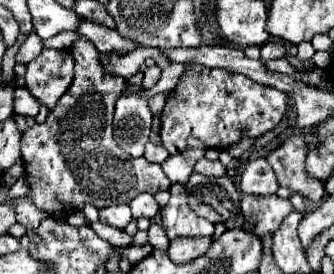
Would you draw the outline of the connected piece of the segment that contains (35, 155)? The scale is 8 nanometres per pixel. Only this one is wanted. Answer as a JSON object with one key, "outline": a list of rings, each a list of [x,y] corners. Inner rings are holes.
{"outline":[[[79,38],[73,44],[71,52],[75,60],[75,78],[69,90],[61,96],[61,100],[51,110],[47,120],[43,124],[35,124],[29,130],[25,130],[21,138],[21,158],[25,168],[25,180],[29,184],[25,198],[29,198],[47,216],[57,218],[57,216],[67,216],[71,212],[81,212],[85,204],[105,208],[111,204],[127,204],[139,192],[155,194],[159,190],[167,190],[171,182],[167,180],[167,176],[163,176],[161,164],[147,162],[145,158],[129,158],[127,152],[123,152],[113,140],[113,128],[111,128],[113,108],[115,108],[115,100],[123,94],[123,90],[117,86],[119,76],[111,76],[109,72],[105,72],[105,68],[97,58],[99,52],[93,46],[93,42]]]}

